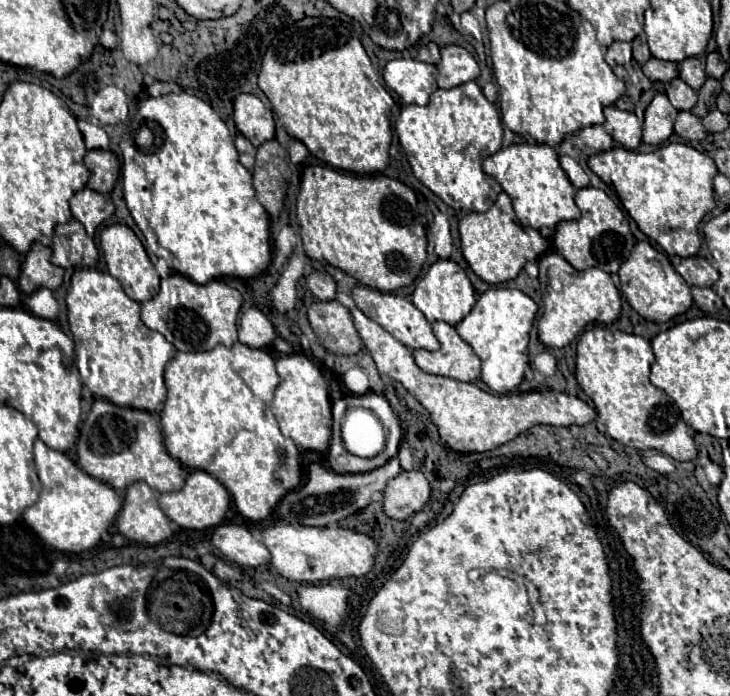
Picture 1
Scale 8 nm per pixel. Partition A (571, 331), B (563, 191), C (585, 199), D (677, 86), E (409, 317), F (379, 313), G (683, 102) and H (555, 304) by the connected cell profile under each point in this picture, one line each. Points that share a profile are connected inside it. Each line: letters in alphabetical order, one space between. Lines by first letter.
A H
B
C
D G
E F

